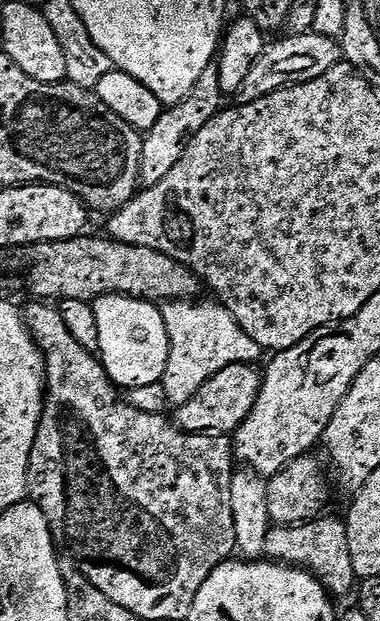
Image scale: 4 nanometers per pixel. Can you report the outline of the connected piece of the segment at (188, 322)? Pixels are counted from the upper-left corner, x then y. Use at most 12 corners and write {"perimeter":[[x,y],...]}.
{"perimeter":[[216,300],[160,306],[169,358],[135,404],[185,405],[257,344]]}

